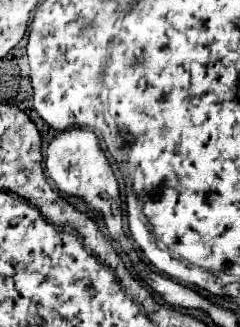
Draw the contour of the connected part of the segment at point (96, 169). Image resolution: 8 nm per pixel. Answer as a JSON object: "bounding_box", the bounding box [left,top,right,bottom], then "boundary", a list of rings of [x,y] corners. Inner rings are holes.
{"bounding_box":[46,128,124,238],"boundary":[[[76,128],[76,130],[60,132],[46,148],[46,170],[48,170],[48,176],[56,182],[60,192],[80,196],[88,202],[92,210],[104,214],[104,220],[112,238],[118,238],[118,234],[124,232],[120,186],[106,154],[100,148],[100,140],[92,130]]]}

